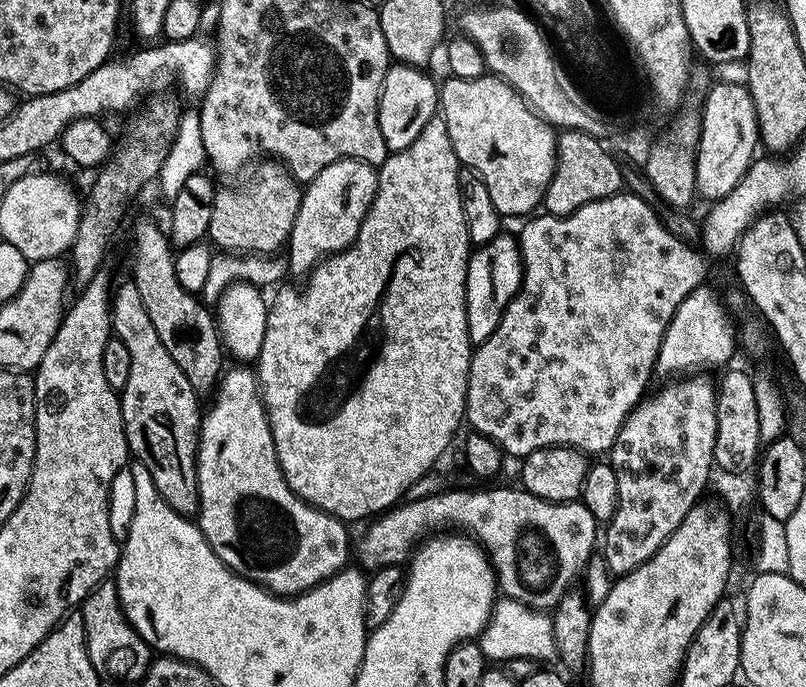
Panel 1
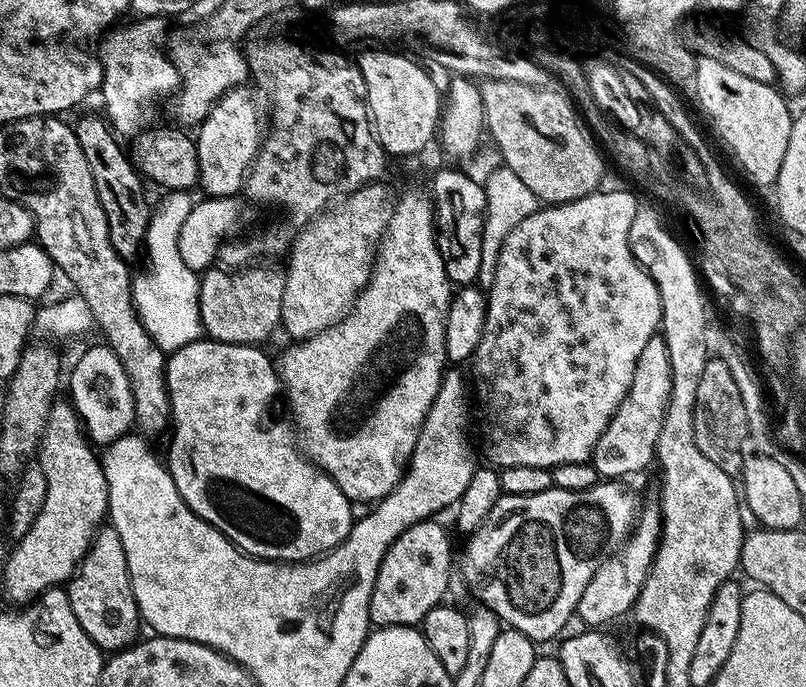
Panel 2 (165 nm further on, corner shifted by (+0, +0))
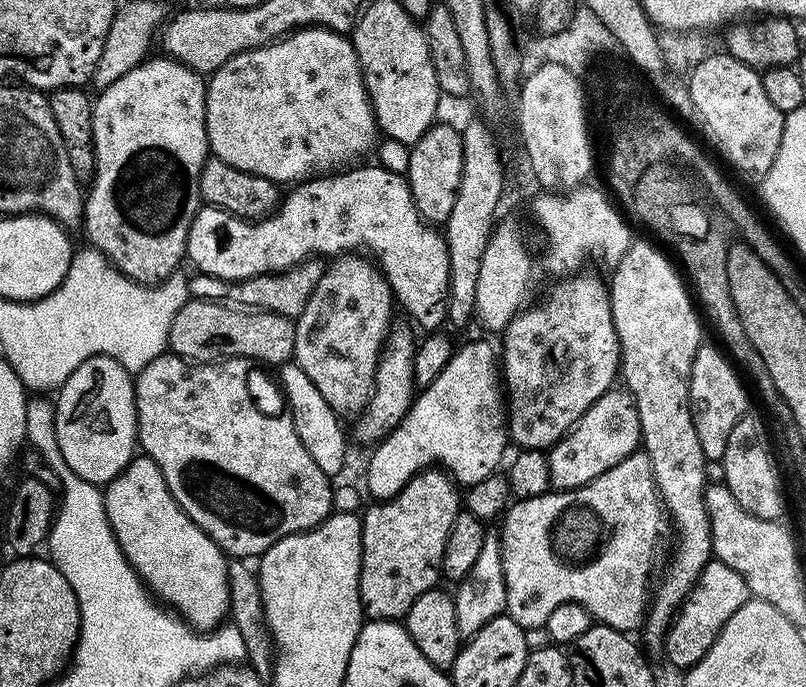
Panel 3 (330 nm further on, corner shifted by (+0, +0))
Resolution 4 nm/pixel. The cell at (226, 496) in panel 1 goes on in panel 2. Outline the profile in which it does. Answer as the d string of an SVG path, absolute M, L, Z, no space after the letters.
M201 338L194 342L190 342L189 345L184 345L180 349L171 353L167 357L166 367L168 370L168 391L172 397L172 419L170 421L170 437L172 436L172 449L169 450L168 456L166 455L166 467L168 472L174 478L174 486L178 486L178 494L182 494L182 498L186 502L186 506L190 506L190 510L195 516L200 516L207 524L214 526L226 539L230 541L234 547L240 549L241 552L246 553L248 556L254 556L257 560L275 560L277 562L303 562L306 560L313 559L318 556L324 555L324 553L329 552L334 546L338 546L346 538L346 534L350 532L354 523L354 515L352 516L352 508L354 508L353 501L346 498L346 494L342 494L342 490L338 490L338 486L334 482L334 478L330 478L326 473L321 470L301 449L298 447L296 449L296 444L294 441L288 437L288 432L280 424L275 424L272 421L272 395L277 391L281 391L282 385L280 382L280 373L278 371L277 365L274 363L270 357L264 353L265 349L263 347L257 346L255 344L231 344L230 342L218 342L217 340L211 338Z

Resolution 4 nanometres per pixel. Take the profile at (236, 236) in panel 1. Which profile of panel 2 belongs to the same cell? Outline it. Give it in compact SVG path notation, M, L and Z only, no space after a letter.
M213 266L199 277L200 281L200 310L201 324L205 333L218 342L231 344L263 345L263 340L272 336L275 328L281 327L282 318L282 290L284 289L284 272L276 268L260 268L253 266L239 270L229 270Z

